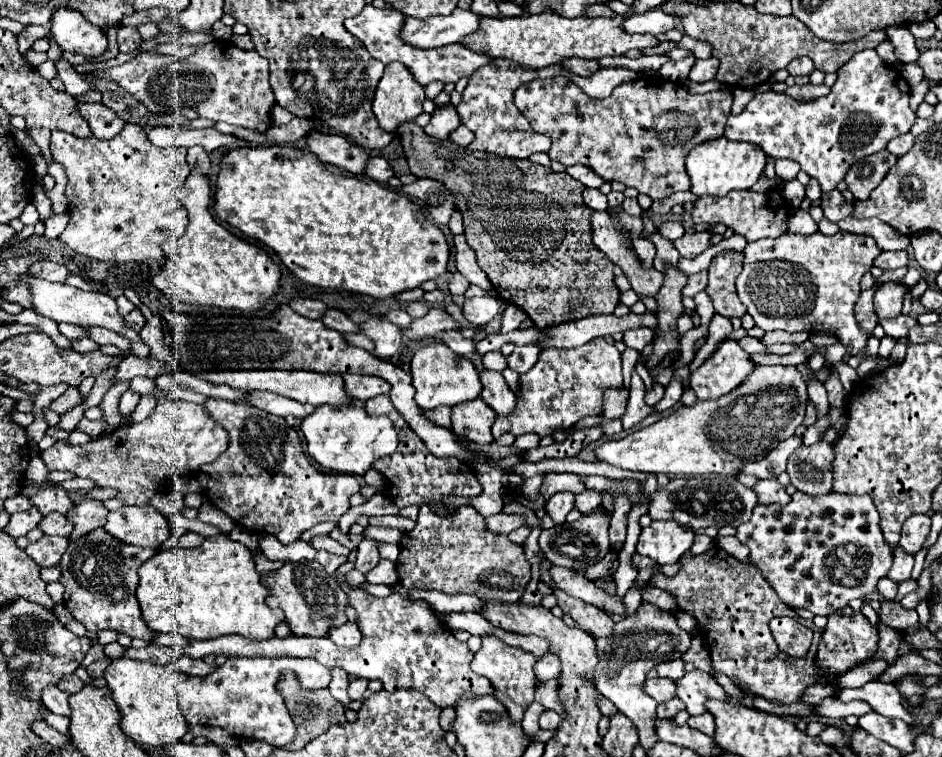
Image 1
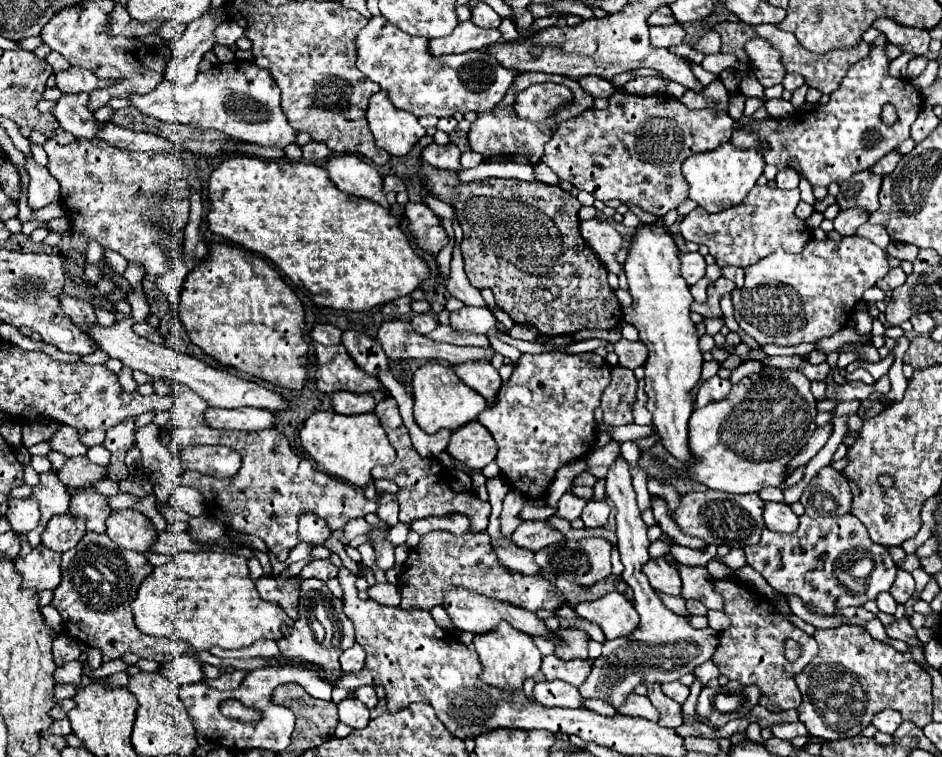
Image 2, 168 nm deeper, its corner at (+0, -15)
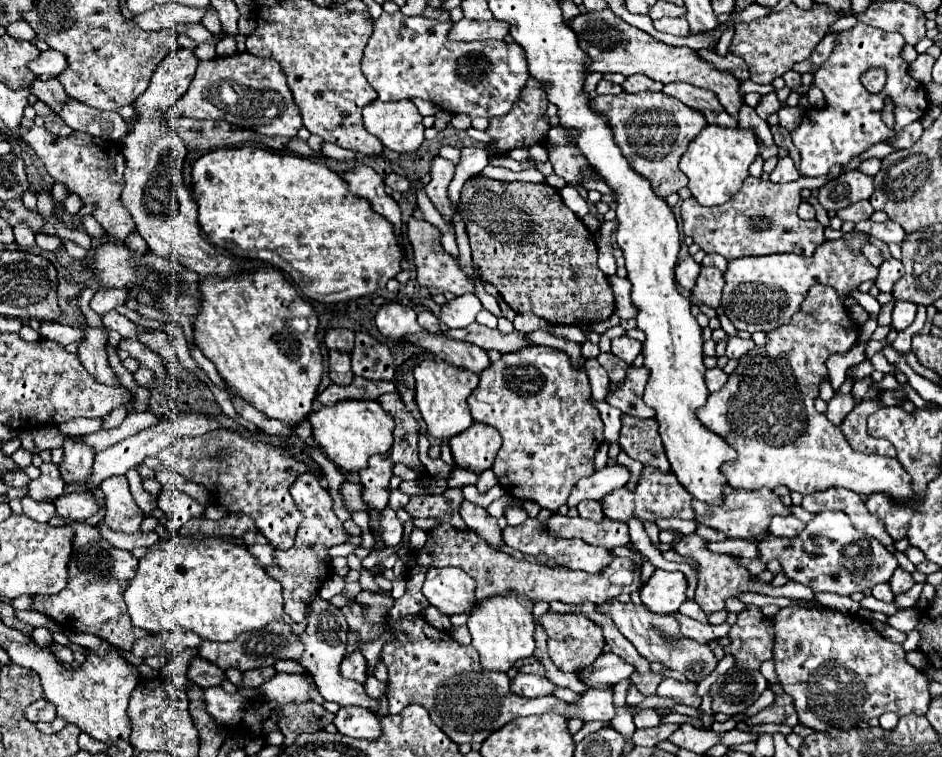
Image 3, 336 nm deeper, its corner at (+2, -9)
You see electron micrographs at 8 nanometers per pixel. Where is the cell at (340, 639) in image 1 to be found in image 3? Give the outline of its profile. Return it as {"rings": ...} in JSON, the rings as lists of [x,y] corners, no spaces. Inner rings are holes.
{"rings":[[[354,650],[352,654],[344,656],[344,660],[342,660],[342,674],[346,678],[354,678],[360,684],[364,684],[366,682],[366,664],[368,662],[366,662],[364,654],[360,650]]]}

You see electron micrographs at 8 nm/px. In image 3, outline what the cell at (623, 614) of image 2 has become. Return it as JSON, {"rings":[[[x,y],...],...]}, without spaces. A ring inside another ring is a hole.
{"rings":[[[610,600],[604,604],[598,604],[598,612],[604,616],[610,616],[612,622],[616,624],[616,628],[636,646],[636,650],[648,658],[650,662],[660,662],[672,670],[678,670],[682,674],[686,674],[688,680],[700,682],[704,680],[714,668],[716,668],[716,658],[712,654],[712,650],[706,644],[698,644],[694,640],[688,640],[684,636],[680,636],[678,632],[678,622],[674,622],[672,616],[664,616],[664,614],[654,614],[650,610],[646,610],[646,606],[638,606],[638,604],[622,604],[618,600]]]}

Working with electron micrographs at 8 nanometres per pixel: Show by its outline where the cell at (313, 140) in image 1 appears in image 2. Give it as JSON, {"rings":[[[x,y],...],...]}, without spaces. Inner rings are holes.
{"rings":[[[334,156],[326,164],[326,170],[330,174],[330,180],[346,194],[390,208],[382,190],[382,176],[374,166],[362,162],[356,156]]]}

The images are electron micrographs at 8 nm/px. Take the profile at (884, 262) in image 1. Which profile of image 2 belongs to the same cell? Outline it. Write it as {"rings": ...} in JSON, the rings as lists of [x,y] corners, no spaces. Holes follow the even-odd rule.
{"rings":[[[890,268],[890,272],[888,272],[882,280],[876,282],[876,286],[878,286],[880,290],[888,292],[888,290],[894,290],[894,288],[902,286],[904,282],[906,282],[906,274],[902,272],[902,268]]]}

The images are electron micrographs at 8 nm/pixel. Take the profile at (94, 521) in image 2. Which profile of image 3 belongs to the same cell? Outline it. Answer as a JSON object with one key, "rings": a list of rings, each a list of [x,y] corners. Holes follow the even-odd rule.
{"rings":[[[80,440],[64,442],[64,460],[60,462],[60,474],[66,484],[86,484],[92,474],[94,450]]]}

